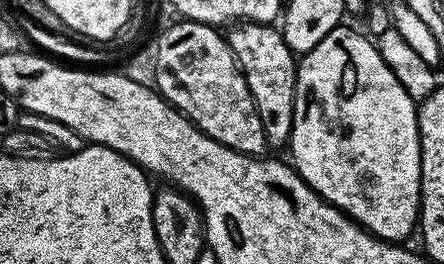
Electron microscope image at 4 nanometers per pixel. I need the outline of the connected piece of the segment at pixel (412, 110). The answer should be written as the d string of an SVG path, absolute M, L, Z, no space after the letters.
M341 24L333 28L310 52L306 52L296 63L296 91L294 92L294 124L292 125L292 137L290 139L290 151L292 150L291 165L294 167L300 179L311 190L315 190L324 201L344 211L352 221L363 226L369 234L383 238L386 242L399 243L408 233L415 231L420 217L420 133L418 132L418 120L416 112L418 106L411 96L398 84L398 76L390 72L386 60L382 60L380 50L375 41L356 30L351 30L347 24Z

